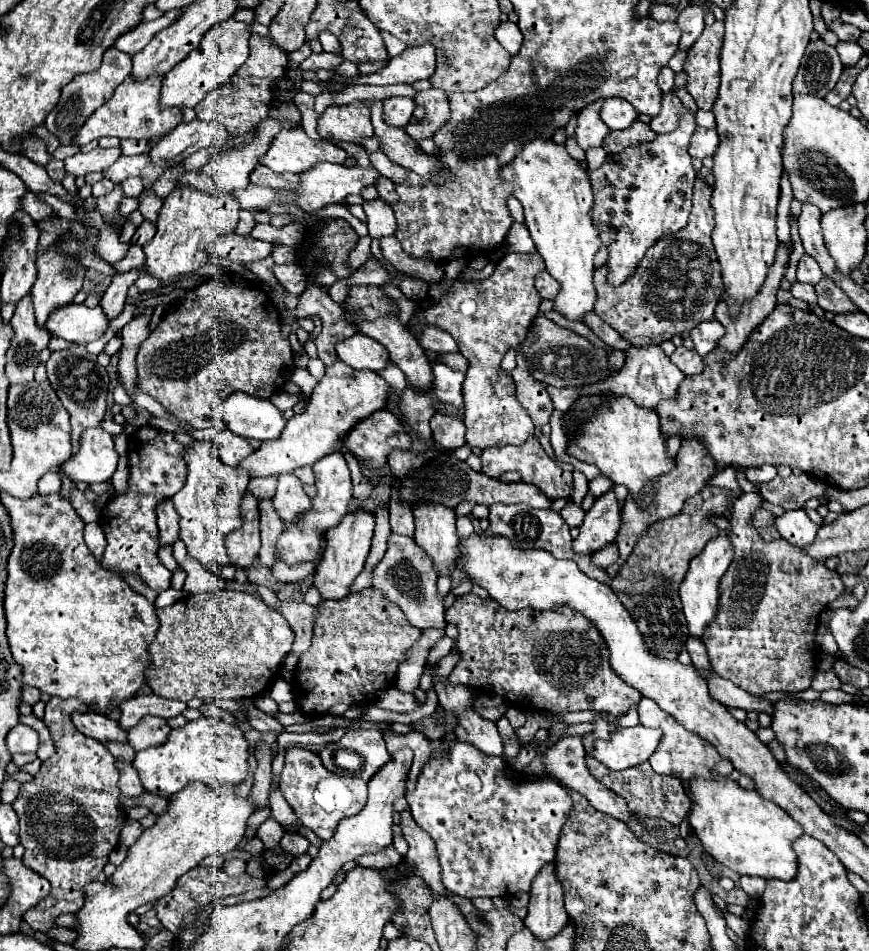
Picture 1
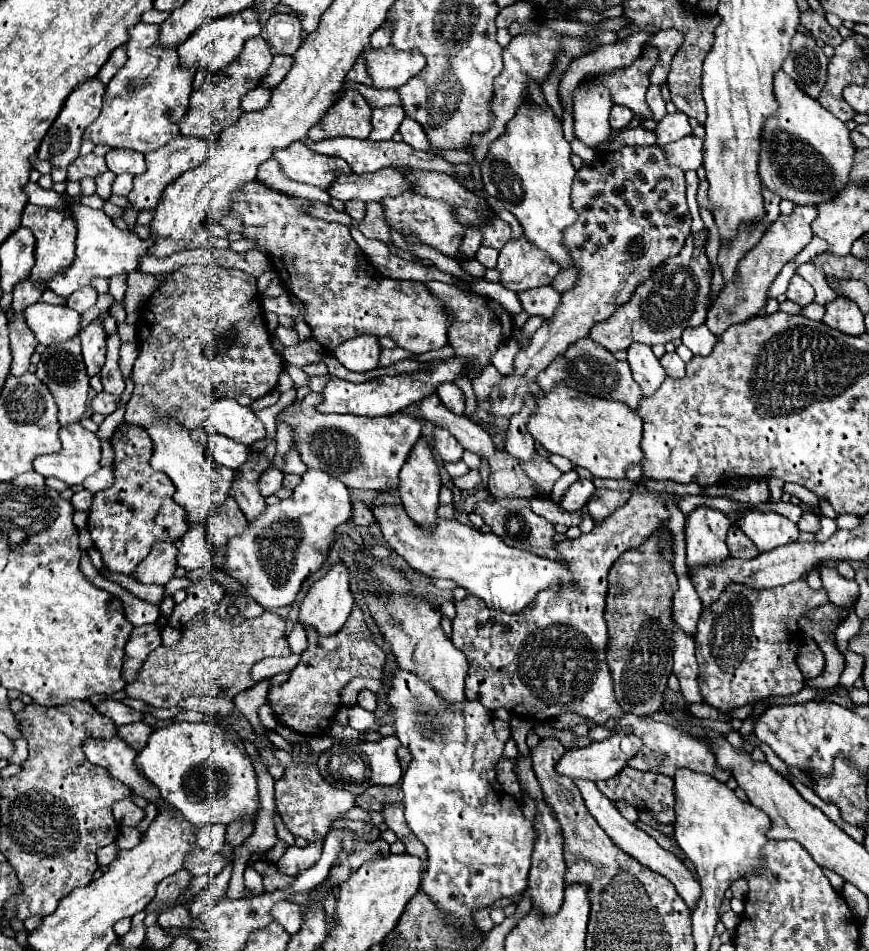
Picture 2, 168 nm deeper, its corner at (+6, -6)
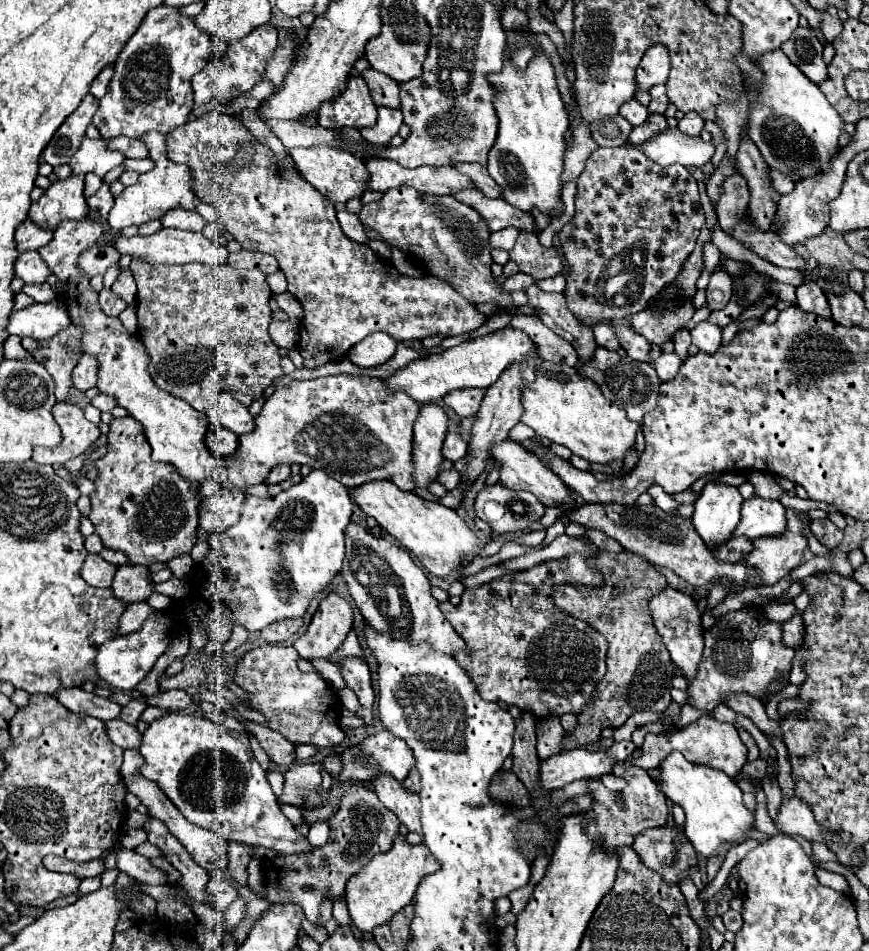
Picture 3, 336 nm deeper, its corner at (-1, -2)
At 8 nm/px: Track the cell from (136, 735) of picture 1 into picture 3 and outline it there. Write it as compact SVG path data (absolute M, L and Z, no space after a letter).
M115 719L115 721L107 721L105 727L107 727L111 741L117 743L121 749L139 749L141 747L143 735L139 733L139 729L135 725L129 725L121 719Z

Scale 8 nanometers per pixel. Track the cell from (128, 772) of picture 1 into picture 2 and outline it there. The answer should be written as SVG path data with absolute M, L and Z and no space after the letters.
M124 799L114 805L114 819L124 827L138 827L138 823L144 819L144 811L138 809L132 799Z

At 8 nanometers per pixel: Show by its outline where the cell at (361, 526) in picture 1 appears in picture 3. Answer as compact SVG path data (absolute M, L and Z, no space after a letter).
M329 593L315 611L305 635L293 643L303 659L329 657L353 627L353 607L339 593Z

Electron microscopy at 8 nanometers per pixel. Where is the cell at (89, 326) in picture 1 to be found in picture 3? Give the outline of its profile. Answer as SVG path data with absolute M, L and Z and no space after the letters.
M61 299L49 303L33 303L21 311L13 311L9 319L9 333L31 339L51 339L71 325L67 305Z

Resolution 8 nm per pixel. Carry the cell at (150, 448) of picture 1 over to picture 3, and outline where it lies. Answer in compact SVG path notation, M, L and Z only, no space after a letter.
M133 417L113 419L107 441L107 455L97 461L99 479L91 495L89 515L103 545L123 551L131 565L165 563L189 553L197 543L197 491L183 483L175 467L151 459L143 427Z

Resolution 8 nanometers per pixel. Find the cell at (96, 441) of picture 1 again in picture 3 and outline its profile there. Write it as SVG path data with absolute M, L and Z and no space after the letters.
M57 403L53 407L53 417L61 427L63 441L55 449L45 449L45 447L35 447L33 451L33 461L41 465L55 465L55 463L67 463L81 453L85 453L99 437L101 431L97 425L89 423L83 417L83 411L73 405L73 403Z

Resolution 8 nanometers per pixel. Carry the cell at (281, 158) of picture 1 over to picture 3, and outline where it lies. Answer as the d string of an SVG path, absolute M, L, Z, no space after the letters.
M297 147L289 151L293 163L297 165L297 171L301 177L311 183L321 195L325 195L331 203L345 203L351 197L361 197L363 195L363 183L367 183L367 169L365 161L349 151L343 149L333 149L333 147Z

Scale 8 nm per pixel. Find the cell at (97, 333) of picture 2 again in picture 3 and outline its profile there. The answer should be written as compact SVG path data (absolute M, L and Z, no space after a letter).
M83 355L73 371L73 383L77 389L81 391L87 391L91 387L97 385L97 379L99 379L99 361L95 355Z

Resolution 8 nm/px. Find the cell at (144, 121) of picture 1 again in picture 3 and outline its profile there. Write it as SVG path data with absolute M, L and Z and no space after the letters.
M155 7L125 43L115 61L115 75L93 117L93 125L107 137L143 137L151 131L163 135L187 123L193 107L191 79L213 53L213 41L195 27L191 17L179 15L175 7Z

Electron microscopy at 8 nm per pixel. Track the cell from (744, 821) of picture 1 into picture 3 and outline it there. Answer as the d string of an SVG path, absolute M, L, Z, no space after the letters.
M673 751L661 765L661 785L659 789L673 803L681 805L687 821L685 821L685 837L695 847L695 851L703 857L713 857L725 843L743 843L755 825L755 815L743 805L743 793L737 783L715 771L713 767L693 765L679 751Z

